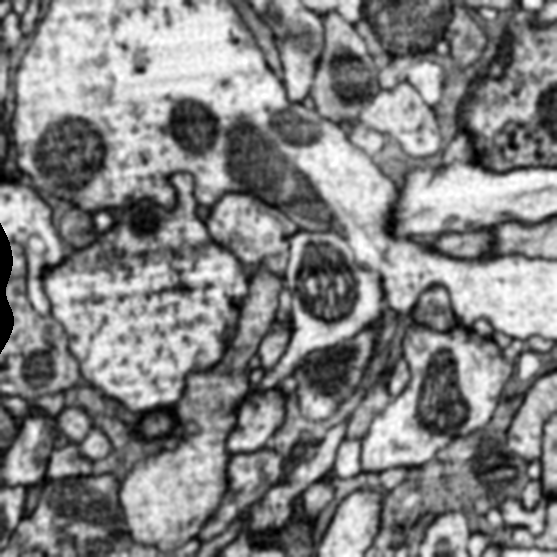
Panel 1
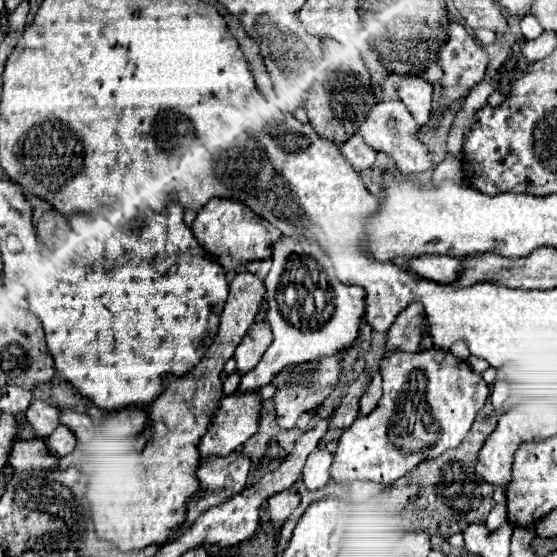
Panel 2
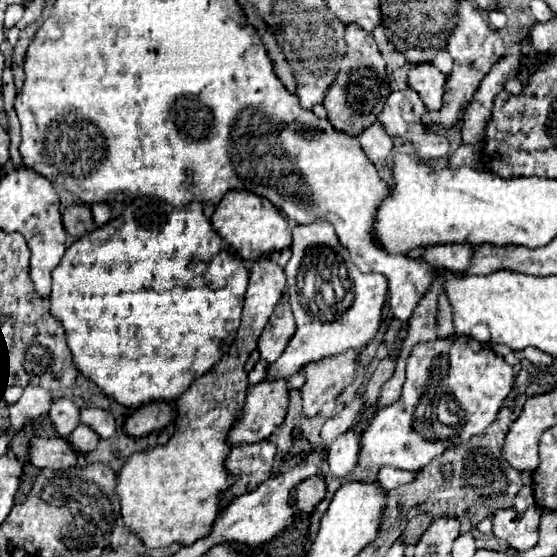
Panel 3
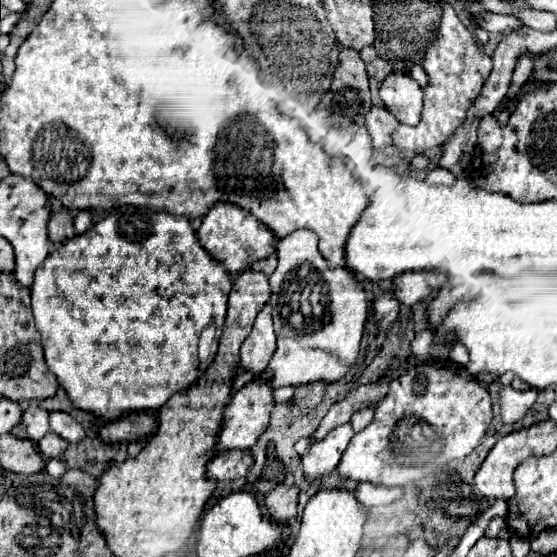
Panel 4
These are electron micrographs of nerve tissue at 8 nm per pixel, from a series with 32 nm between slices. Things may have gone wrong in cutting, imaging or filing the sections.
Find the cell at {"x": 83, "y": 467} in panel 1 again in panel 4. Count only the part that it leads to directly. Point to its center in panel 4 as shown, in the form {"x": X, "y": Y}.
{"x": 18, "y": 456}

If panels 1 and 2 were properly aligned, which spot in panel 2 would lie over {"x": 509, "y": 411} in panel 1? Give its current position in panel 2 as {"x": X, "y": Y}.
{"x": 479, "y": 436}

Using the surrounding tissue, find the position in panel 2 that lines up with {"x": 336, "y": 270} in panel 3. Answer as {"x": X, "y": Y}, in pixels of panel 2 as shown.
{"x": 317, "y": 281}

